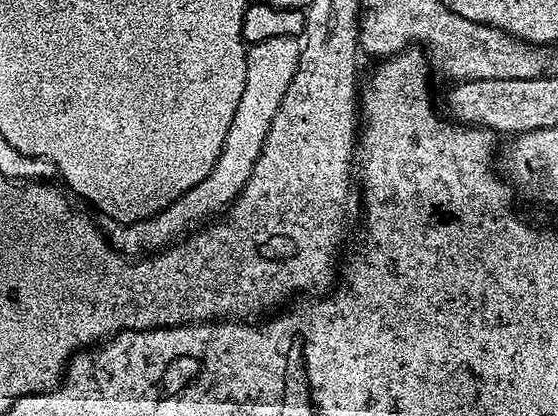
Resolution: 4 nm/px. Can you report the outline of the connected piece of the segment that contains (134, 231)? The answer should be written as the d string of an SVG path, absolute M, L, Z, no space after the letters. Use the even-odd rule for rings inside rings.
M285 39L267 40L259 48L248 46L245 53L247 77L243 81L243 93L239 96L239 103L235 105L231 127L227 129L221 152L213 167L198 183L186 187L180 195L149 218L140 219L138 223L113 223L111 229L108 228L107 235L114 247L123 253L149 253L154 249L164 248L170 241L184 236L194 225L213 217L208 215L226 210L245 187L247 177L255 167L255 161L261 155L265 143L265 127L268 127L269 116L273 114L273 108L284 91L287 73L293 70L296 55L297 48Z

